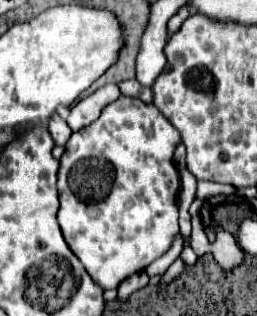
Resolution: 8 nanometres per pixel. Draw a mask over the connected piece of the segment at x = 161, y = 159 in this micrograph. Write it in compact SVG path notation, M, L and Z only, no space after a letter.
M120 95L104 107L94 123L72 133L66 143L58 171L58 223L70 249L102 289L114 289L128 275L144 271L154 259L168 251L172 237L178 233L176 195L180 177L174 167L174 151L178 143L182 143L180 139L178 129L154 105Z

